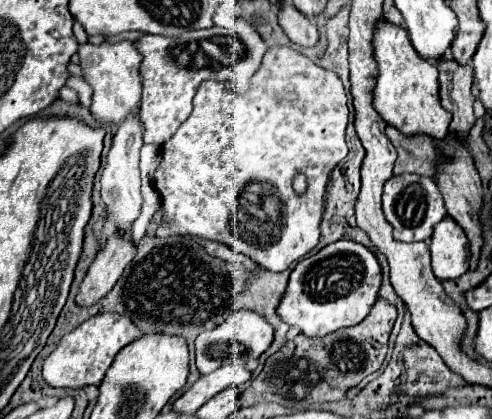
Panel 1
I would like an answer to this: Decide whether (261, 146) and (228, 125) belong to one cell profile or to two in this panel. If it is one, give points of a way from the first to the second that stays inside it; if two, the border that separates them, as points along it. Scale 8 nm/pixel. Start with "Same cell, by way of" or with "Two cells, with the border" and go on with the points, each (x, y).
Same cell, by way of (240, 134)

